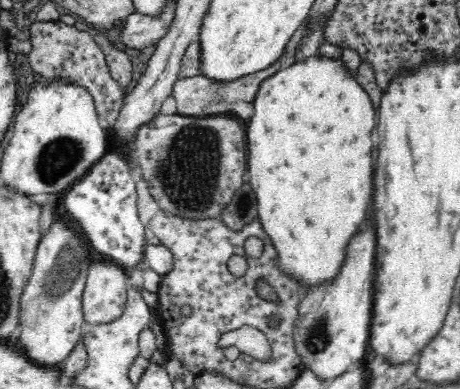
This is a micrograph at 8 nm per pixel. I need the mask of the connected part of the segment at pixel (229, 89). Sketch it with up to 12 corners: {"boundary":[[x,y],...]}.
{"boundary":[[305,22],[273,64],[235,80],[181,77],[172,90],[181,115],[253,102],[263,80],[295,61]]}

